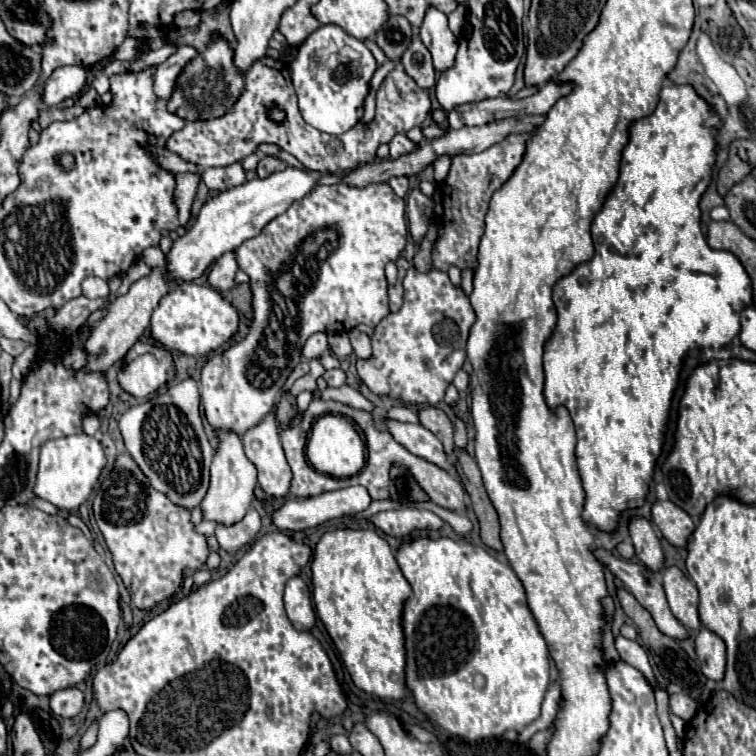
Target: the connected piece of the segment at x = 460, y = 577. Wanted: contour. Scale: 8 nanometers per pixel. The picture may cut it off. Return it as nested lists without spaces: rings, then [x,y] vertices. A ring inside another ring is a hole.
[[[416,538],[410,544],[402,544],[400,550],[396,552],[396,560],[398,566],[404,574],[404,578],[410,582],[412,586],[412,596],[408,598],[406,606],[404,606],[404,636],[406,636],[406,684],[408,690],[412,692],[412,698],[416,700],[418,708],[428,714],[440,728],[466,738],[466,740],[474,740],[474,738],[486,738],[488,734],[484,732],[506,732],[506,730],[520,731],[535,720],[541,712],[542,700],[544,694],[548,690],[550,684],[550,662],[548,662],[548,646],[546,640],[542,638],[538,624],[526,604],[526,592],[522,582],[518,580],[518,576],[514,574],[512,566],[506,562],[496,560],[488,550],[480,548],[480,546],[472,546],[465,541],[454,541],[450,538],[438,538],[438,540],[430,540],[430,538]]]

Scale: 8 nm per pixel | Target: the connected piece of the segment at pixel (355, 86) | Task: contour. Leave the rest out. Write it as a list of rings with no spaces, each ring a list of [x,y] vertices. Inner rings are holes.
[[[334,24],[320,26],[306,38],[306,42],[302,42],[294,62],[290,64],[292,84],[298,94],[302,118],[310,126],[328,134],[342,134],[356,126],[362,120],[364,114],[362,102],[368,92],[368,80],[372,78],[376,68],[378,64],[362,40],[346,34],[340,26]],[[346,62],[354,66],[354,78],[350,78],[350,82],[346,82],[348,80]]]

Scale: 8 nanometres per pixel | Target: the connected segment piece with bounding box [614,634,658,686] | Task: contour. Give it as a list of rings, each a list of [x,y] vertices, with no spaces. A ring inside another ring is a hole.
[[[620,634],[616,636],[614,642],[616,642],[616,650],[618,650],[618,654],[620,654],[620,660],[624,660],[624,662],[632,664],[634,668],[638,668],[638,670],[650,680],[652,686],[658,686],[656,676],[654,676],[654,672],[652,672],[652,666],[650,666],[650,662],[648,662],[648,656],[646,656],[646,652],[640,648],[640,644],[634,642],[634,640],[628,640],[628,638],[620,636]]]

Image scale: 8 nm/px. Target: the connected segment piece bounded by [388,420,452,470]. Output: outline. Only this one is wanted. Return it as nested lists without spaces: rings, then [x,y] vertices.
[[[388,420],[388,430],[396,438],[396,442],[406,446],[412,454],[426,458],[428,462],[436,464],[442,470],[450,470],[452,464],[448,462],[448,456],[442,448],[442,442],[430,430],[426,430],[424,426]]]

